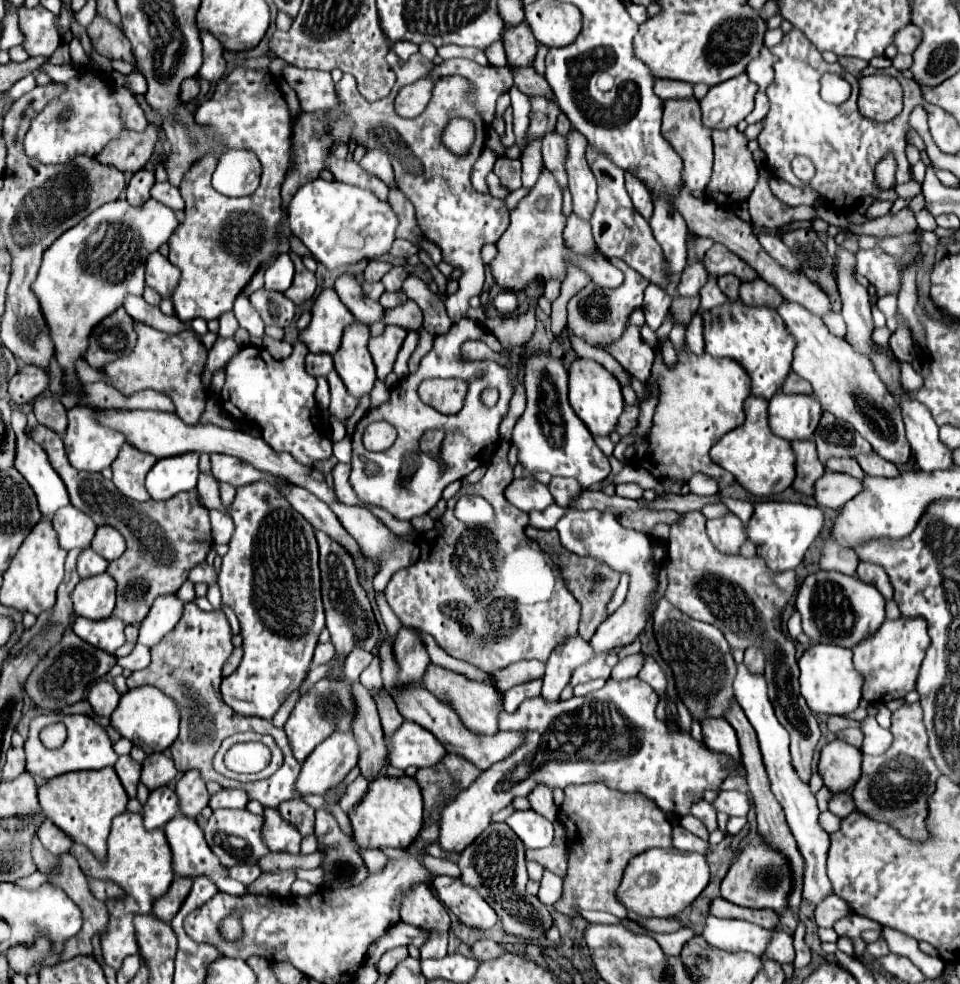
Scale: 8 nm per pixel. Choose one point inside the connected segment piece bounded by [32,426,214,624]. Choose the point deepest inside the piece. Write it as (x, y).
(164, 540)

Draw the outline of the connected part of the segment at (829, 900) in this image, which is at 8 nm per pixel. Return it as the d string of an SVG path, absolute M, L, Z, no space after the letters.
M836 894L826 896L820 906L816 906L816 924L822 928L832 928L836 920L850 916L850 908L846 902L842 902Z

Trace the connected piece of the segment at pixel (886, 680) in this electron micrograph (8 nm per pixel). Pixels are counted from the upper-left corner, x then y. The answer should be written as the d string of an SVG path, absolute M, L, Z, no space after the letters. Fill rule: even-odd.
M924 618L886 620L872 638L852 648L854 666L864 678L862 698L868 702L890 702L894 698L904 698L916 686L920 664L924 660L928 646L930 636L926 632Z

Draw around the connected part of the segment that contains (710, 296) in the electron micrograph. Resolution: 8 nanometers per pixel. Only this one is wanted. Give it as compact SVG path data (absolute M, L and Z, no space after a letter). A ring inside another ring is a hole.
M710 278L708 282L706 282L706 286L700 290L700 308L702 308L702 312L704 310L712 310L712 308L716 308L716 306L722 306L724 302L728 302L728 298L722 294L722 290L718 288L718 284L716 284L716 280L714 278Z

